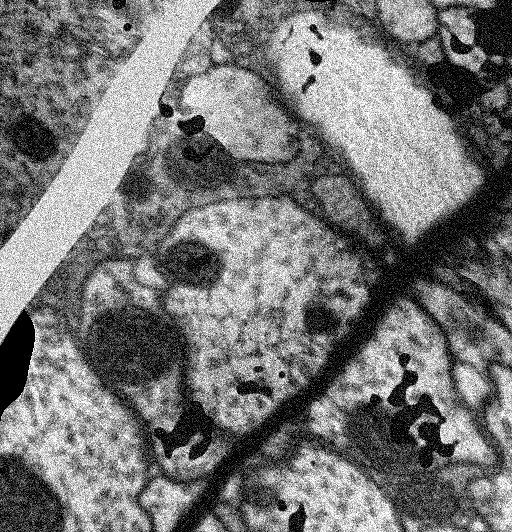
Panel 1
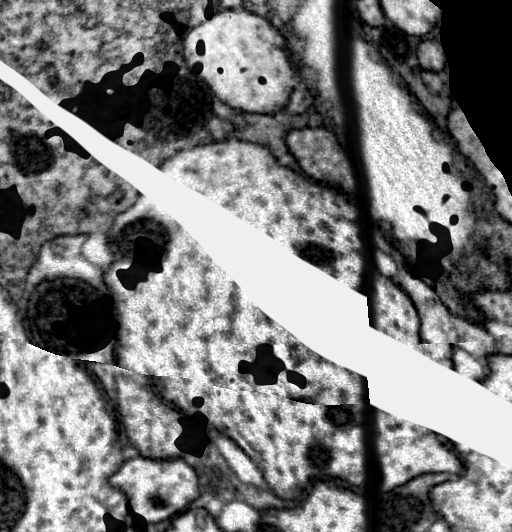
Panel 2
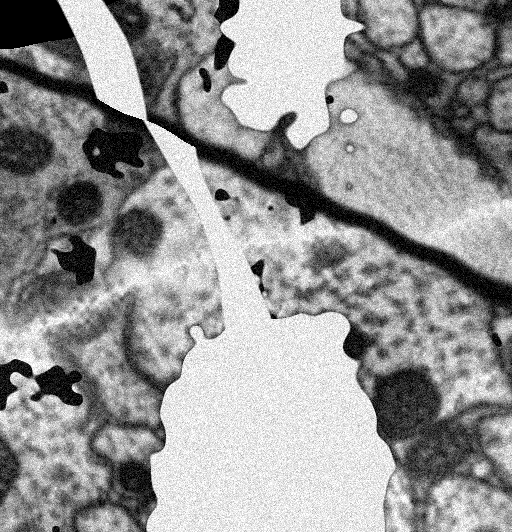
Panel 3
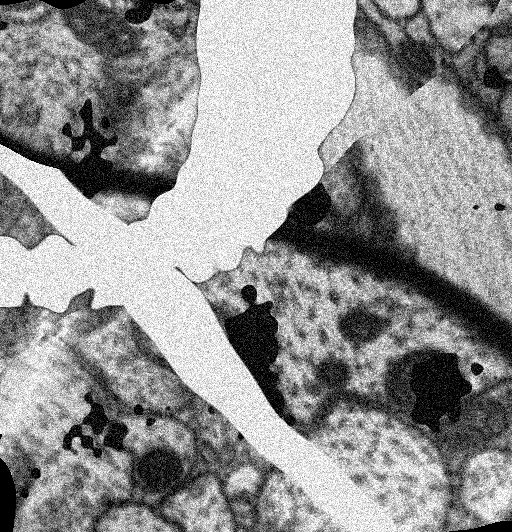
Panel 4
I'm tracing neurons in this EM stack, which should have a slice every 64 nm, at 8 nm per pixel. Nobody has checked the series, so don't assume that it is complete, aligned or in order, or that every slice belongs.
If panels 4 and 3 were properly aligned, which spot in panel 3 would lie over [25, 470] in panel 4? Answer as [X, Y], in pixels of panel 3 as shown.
[11, 468]

